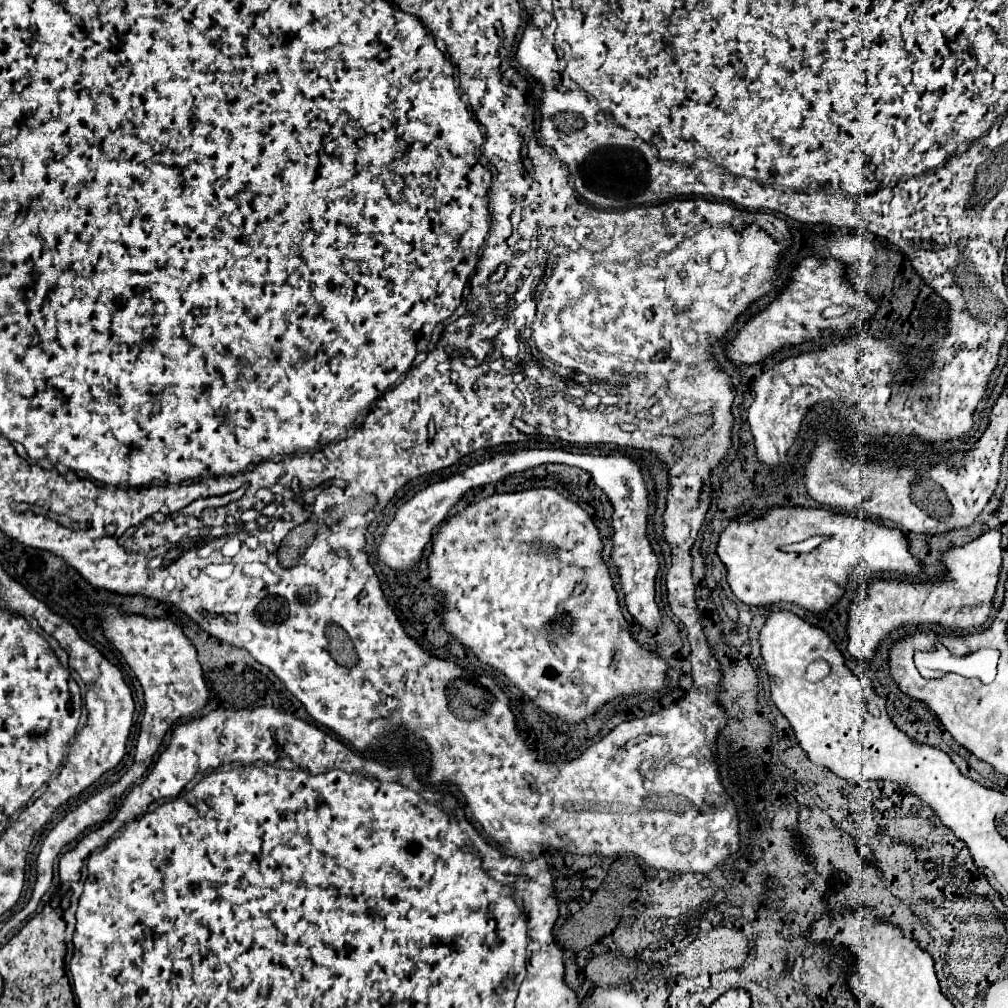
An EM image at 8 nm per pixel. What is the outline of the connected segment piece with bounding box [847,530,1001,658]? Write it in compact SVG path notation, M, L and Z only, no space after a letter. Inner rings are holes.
M989 530L973 542L949 548L941 556L947 576L939 582L907 582L907 580L869 580L849 608L849 652L855 658L871 658L879 642L899 628L903 622L941 624L969 630L981 626L991 612L991 600L1001 568L1001 532Z

